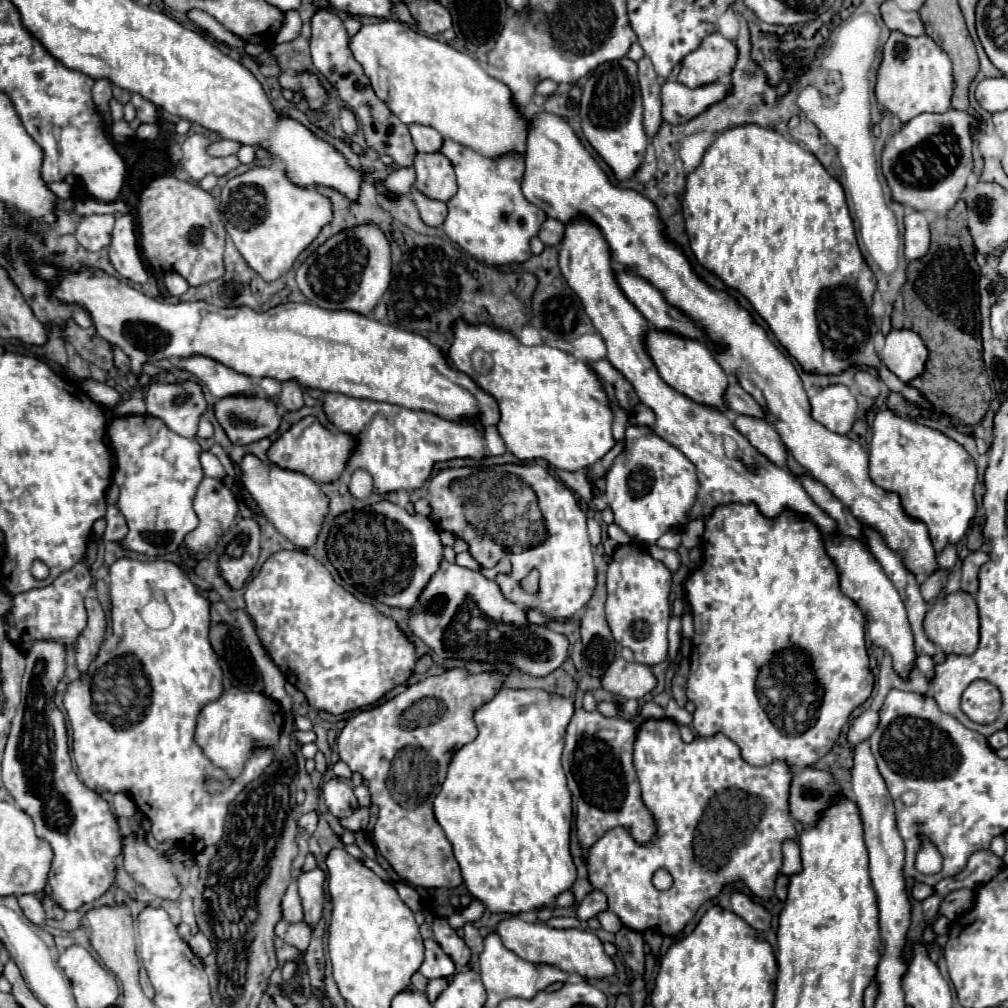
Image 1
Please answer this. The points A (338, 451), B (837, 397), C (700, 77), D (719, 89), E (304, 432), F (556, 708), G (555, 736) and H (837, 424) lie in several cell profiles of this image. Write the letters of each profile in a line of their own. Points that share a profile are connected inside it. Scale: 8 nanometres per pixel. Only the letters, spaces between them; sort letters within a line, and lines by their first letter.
A E
B H
C
D
F G

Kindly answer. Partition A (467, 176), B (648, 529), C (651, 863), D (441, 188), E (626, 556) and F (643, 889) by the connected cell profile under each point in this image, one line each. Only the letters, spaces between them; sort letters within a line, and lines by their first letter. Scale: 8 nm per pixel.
A
B
C F
D
E

